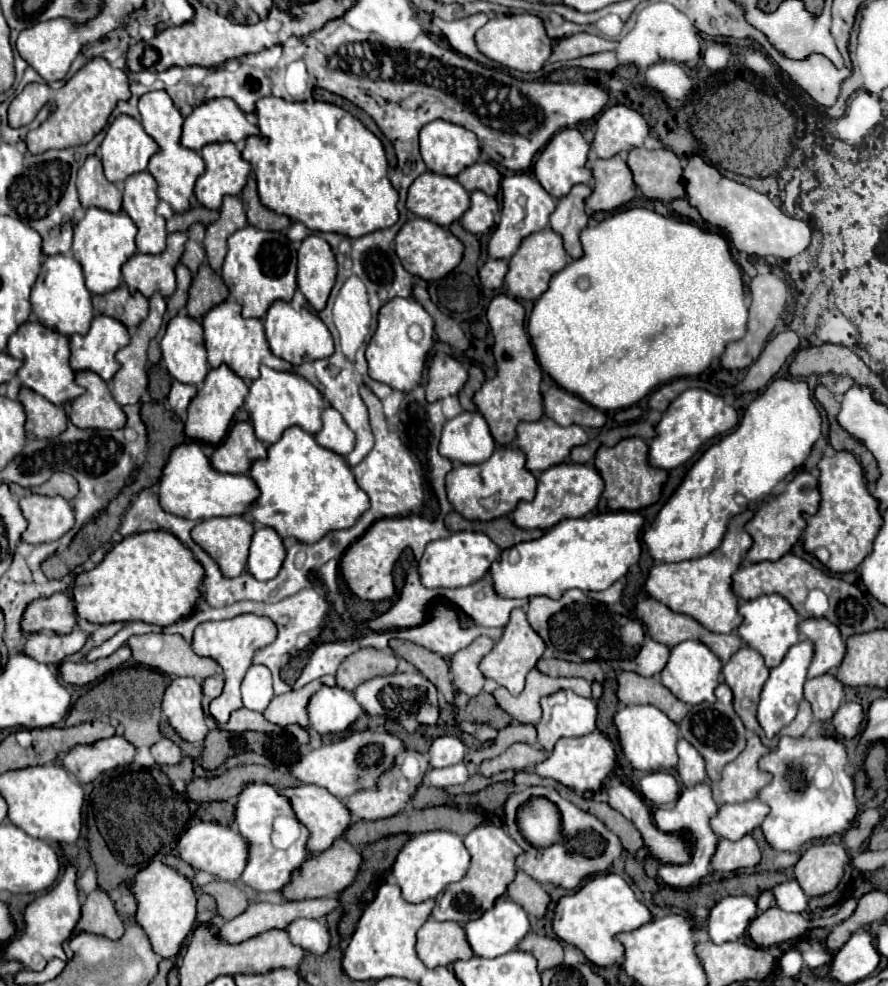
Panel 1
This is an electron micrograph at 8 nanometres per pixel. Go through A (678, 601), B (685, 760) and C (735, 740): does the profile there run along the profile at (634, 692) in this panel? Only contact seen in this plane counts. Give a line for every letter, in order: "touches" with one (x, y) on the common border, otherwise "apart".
A: apart
B: apart
C: touches (684, 716)

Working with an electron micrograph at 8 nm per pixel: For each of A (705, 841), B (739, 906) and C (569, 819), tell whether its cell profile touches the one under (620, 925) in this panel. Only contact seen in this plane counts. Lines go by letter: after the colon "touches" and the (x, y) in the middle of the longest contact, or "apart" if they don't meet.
A: apart
B: apart
C: touches (586, 881)

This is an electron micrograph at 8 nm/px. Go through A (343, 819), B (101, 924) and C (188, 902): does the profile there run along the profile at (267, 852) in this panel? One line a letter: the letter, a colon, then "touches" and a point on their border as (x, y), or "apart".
A: touches (298, 819)
B: apart
C: apart

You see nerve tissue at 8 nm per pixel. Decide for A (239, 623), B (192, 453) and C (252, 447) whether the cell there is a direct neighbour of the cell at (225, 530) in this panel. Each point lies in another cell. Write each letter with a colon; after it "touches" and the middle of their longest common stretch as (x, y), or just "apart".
A: apart
B: touches (221, 516)
C: apart

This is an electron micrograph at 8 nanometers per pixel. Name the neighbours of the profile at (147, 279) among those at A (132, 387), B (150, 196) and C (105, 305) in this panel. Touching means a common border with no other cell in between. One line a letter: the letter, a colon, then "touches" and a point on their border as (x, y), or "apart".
A: touches (158, 292)
B: touches (157, 253)
C: touches (134, 293)

